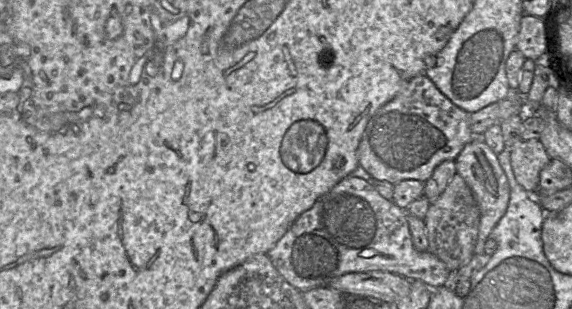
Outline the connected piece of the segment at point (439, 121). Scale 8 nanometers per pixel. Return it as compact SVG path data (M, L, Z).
M426 74L417 75L369 119L357 150L359 165L374 179L393 185L409 179L425 183L439 164L455 160L464 146L476 137L468 125L468 115L452 103Z

